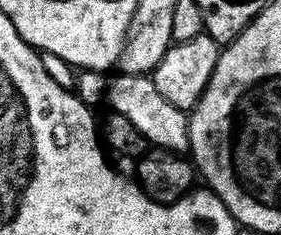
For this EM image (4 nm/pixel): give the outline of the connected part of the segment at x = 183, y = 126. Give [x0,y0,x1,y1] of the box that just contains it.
[76,70,190,152]

